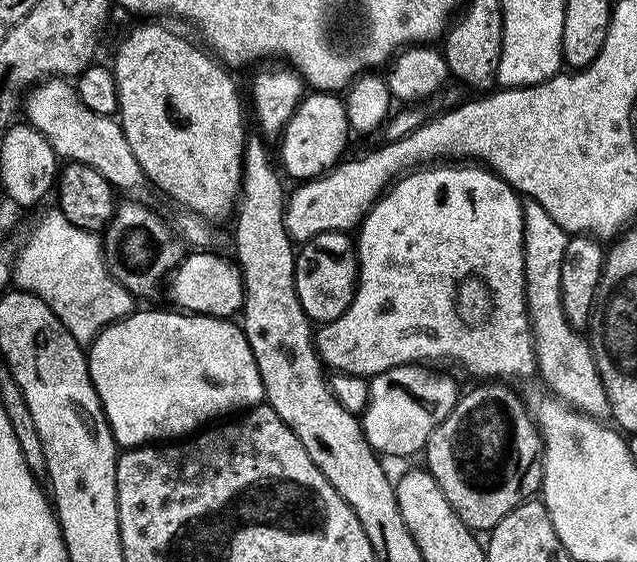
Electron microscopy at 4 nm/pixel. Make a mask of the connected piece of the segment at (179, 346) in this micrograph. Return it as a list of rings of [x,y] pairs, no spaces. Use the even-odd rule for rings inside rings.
[[[133,311],[123,320],[100,331],[87,349],[88,369],[94,390],[108,419],[112,437],[121,449],[142,448],[157,442],[191,437],[209,422],[227,417],[224,416],[227,412],[236,414],[255,408],[264,400],[258,362],[254,362],[250,342],[246,342],[244,329],[239,323],[228,318],[171,311]]]

